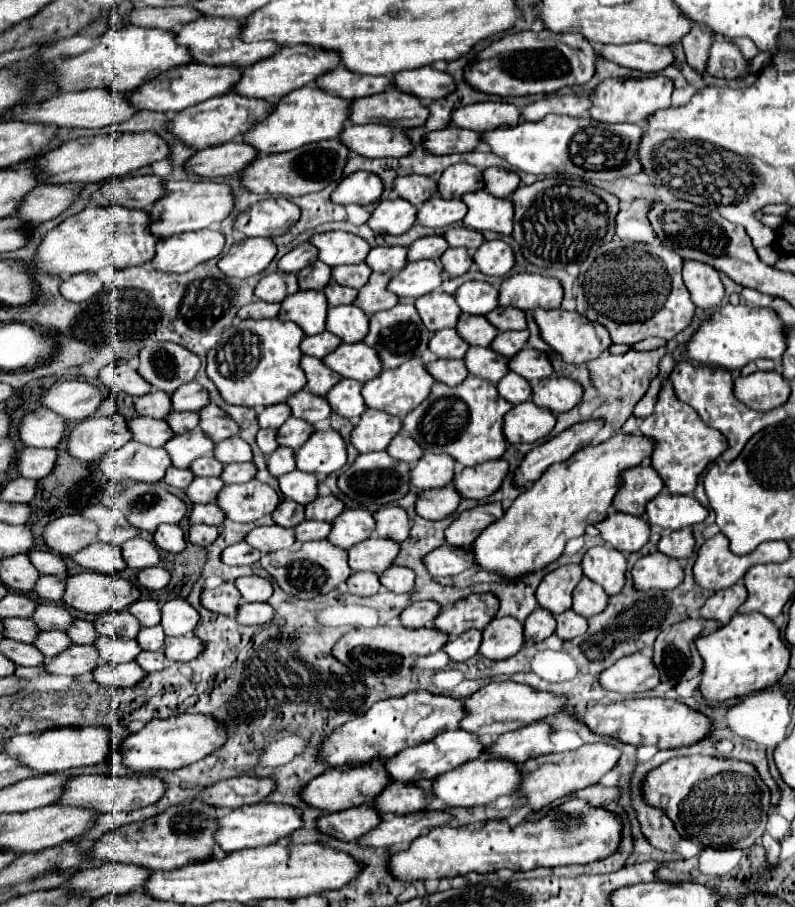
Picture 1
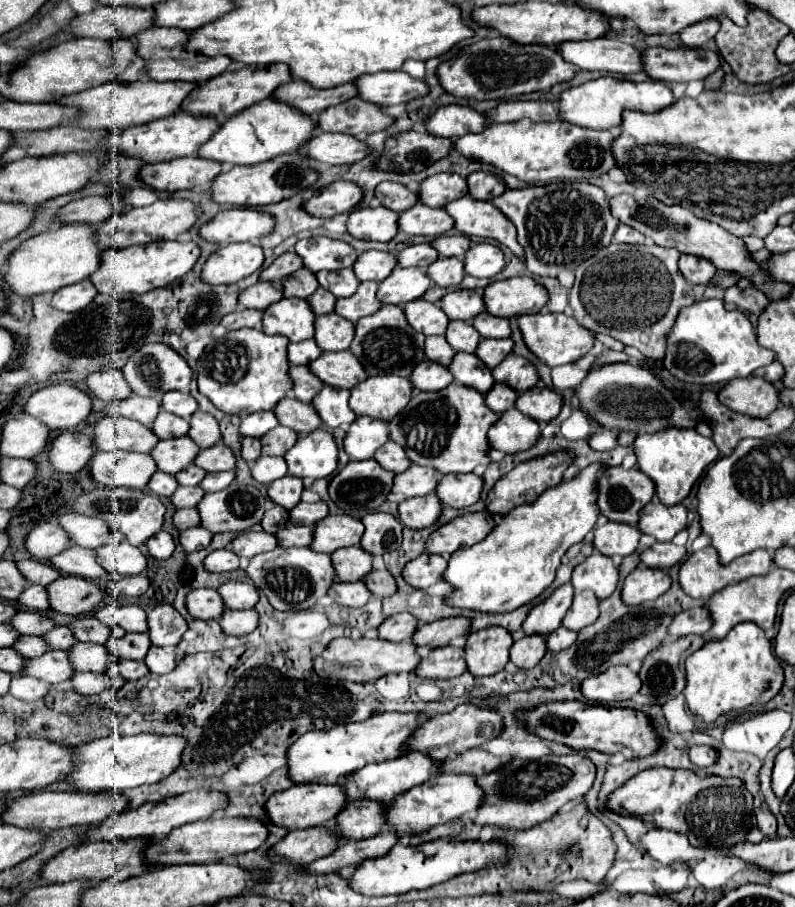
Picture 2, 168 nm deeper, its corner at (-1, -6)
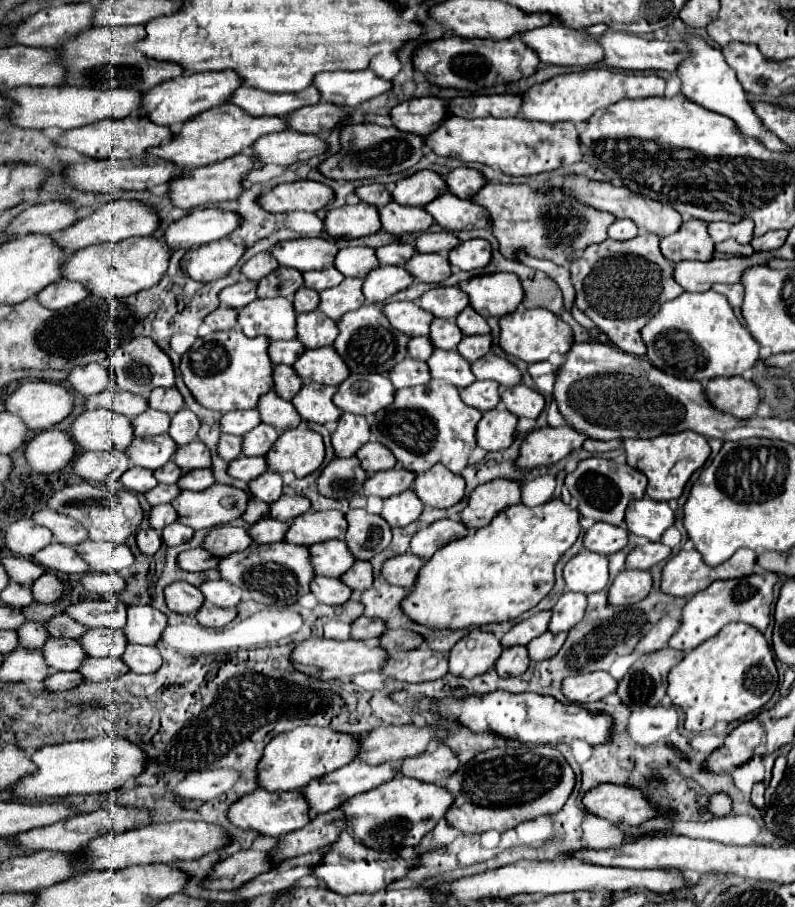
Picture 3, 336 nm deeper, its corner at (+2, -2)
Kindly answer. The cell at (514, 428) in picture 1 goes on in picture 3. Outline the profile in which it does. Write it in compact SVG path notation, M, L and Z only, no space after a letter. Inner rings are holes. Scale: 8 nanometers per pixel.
M505 407L485 411L477 423L477 445L485 451L501 451L511 447L517 437L517 417Z

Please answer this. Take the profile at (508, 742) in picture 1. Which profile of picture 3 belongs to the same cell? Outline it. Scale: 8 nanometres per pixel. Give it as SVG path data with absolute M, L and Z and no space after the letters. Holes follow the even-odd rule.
M437 745L423 755L405 759L401 765L401 773L419 781L445 783L445 779L449 779L449 775L453 775L459 765L459 757L451 747Z

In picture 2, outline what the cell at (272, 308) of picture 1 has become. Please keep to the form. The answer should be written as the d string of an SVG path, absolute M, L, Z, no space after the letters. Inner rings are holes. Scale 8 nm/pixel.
M236 309L228 315L224 315L220 319L220 323L228 329L228 331L236 331L236 329L260 329L260 313L262 311L252 311L252 309Z

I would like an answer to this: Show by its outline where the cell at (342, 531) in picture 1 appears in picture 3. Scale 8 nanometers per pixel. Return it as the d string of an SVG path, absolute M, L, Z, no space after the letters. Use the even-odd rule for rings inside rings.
M307 511L293 519L285 541L309 547L313 543L323 543L327 539L343 539L345 535L345 515L341 511Z

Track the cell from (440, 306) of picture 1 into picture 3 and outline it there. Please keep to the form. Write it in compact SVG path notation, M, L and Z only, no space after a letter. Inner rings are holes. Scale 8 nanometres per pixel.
M413 301L387 303L383 307L383 313L387 315L389 323L395 329L399 329L411 337L429 335L429 323L435 319L433 315L429 315L429 311L417 307L417 303L413 303Z

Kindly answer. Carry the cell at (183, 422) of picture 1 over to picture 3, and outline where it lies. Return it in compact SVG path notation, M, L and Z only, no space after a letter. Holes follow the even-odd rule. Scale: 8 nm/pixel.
M147 409L145 413L137 415L133 419L133 429L137 437L149 437L149 435L163 435L169 431L169 415Z

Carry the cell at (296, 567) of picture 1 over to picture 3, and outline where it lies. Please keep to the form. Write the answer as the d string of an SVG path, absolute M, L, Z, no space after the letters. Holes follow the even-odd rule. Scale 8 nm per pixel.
M253 543L249 549L223 557L219 563L221 579L241 587L247 599L259 601L263 605L289 607L299 601L301 595L309 593L309 583L313 581L313 565L309 563L309 551L301 545L293 543L271 543L257 545Z

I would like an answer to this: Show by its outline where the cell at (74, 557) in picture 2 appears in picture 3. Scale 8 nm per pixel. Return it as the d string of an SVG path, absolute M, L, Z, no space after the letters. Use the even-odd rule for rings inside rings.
M51 543L49 547L45 547L43 551L37 551L33 555L35 563L39 563L41 567L49 569L49 571L61 571L61 573L87 573L83 569L89 569L89 565L81 559L81 555L77 555L75 547L65 547L59 543Z

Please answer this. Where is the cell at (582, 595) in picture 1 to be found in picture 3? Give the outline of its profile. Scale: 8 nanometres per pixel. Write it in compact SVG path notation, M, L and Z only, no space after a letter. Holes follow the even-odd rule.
M565 593L553 607L553 617L549 623L549 631L559 633L559 631L569 631L573 629L585 615L587 607L587 597L581 593Z

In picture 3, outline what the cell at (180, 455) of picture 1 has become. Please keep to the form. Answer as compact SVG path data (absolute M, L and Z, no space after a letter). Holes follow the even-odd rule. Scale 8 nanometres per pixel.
M157 435L153 439L133 439L129 449L125 451L133 465L137 467L147 467L147 469L157 469L163 467L173 459L173 453L177 451L177 443L169 439L169 435Z

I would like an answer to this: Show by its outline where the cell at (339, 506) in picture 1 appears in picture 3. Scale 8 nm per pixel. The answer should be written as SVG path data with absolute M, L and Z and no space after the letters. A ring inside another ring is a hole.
M283 495L277 503L271 505L269 517L279 519L279 521L293 521L297 515L307 513L309 507L311 507L311 501L303 495L295 495L295 497Z

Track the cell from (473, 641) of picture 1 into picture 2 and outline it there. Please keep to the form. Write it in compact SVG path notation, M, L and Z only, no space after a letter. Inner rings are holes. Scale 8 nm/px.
M456 647L432 649L430 655L422 659L414 669L420 679L452 679L462 675L464 671L464 649Z

